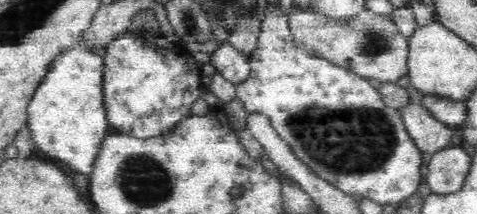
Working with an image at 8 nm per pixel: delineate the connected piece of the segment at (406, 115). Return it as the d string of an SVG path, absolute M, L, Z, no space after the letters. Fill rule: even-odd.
M410 104L400 108L402 120L423 153L422 176L428 173L428 166L431 163L432 155L440 152L451 145L453 131L443 121L439 121L431 112L431 109L423 104Z

